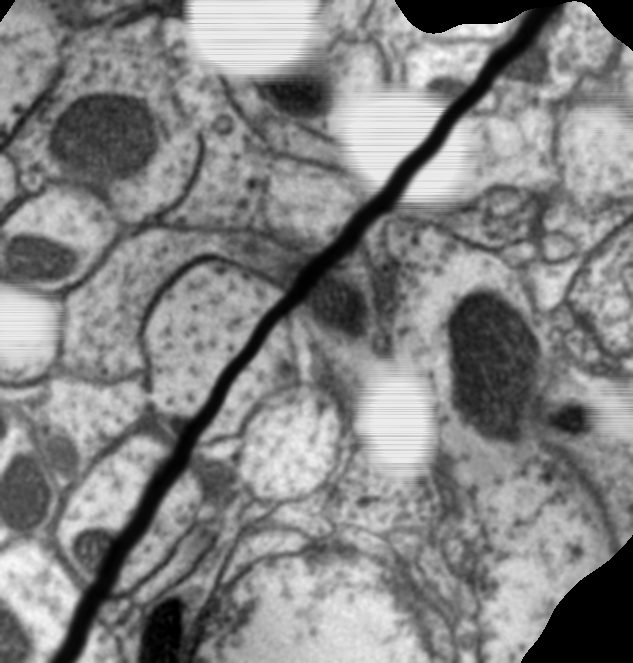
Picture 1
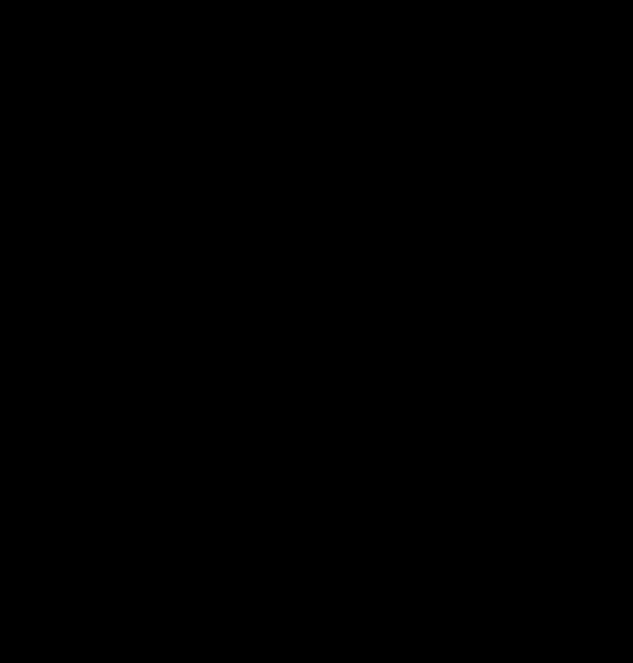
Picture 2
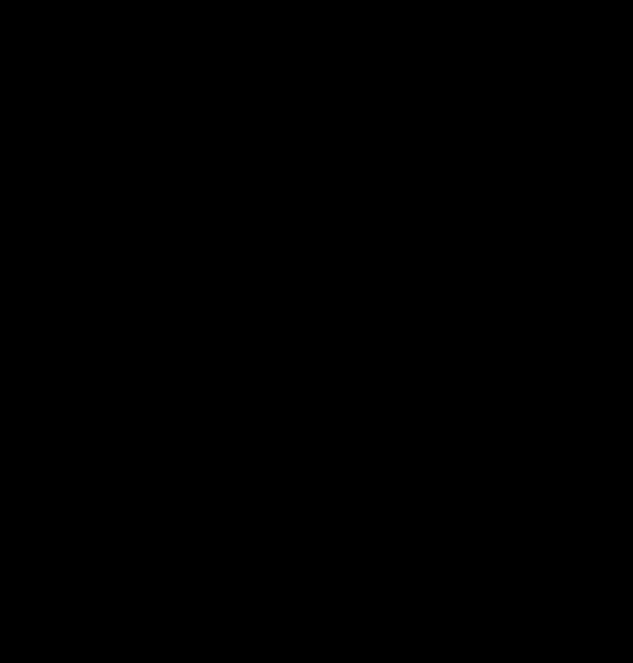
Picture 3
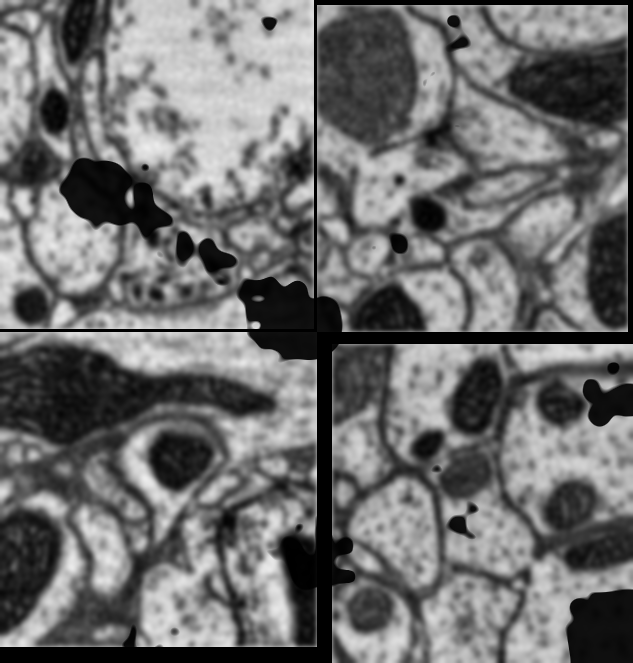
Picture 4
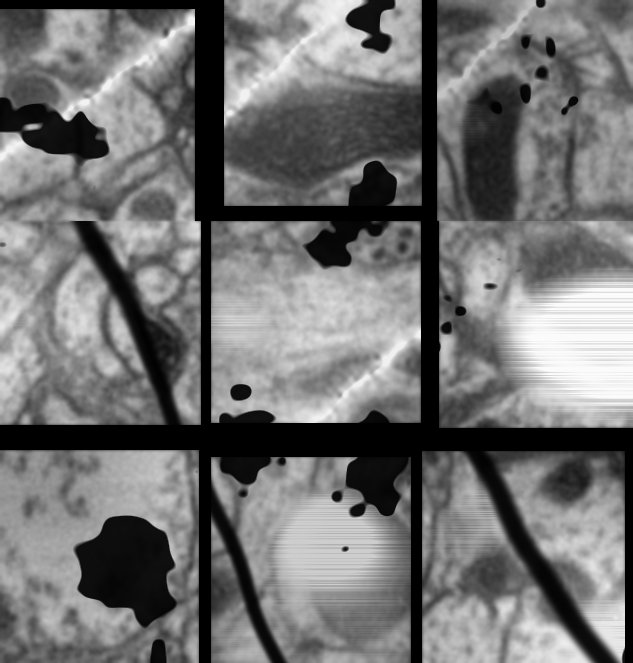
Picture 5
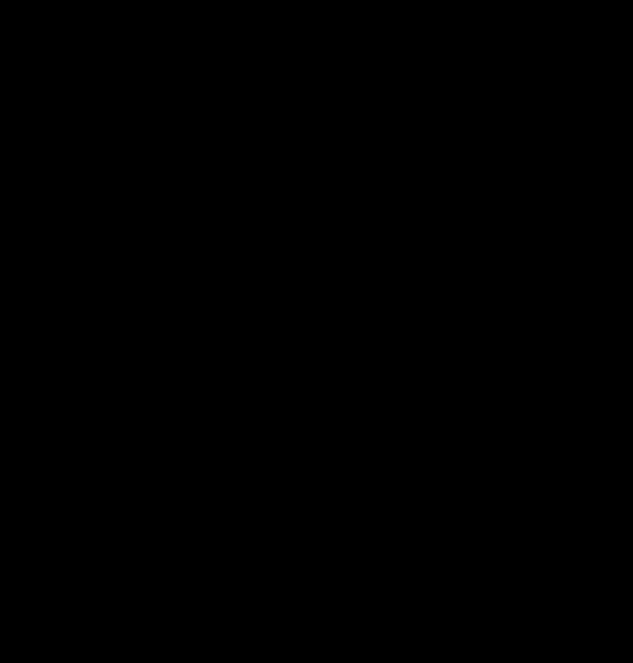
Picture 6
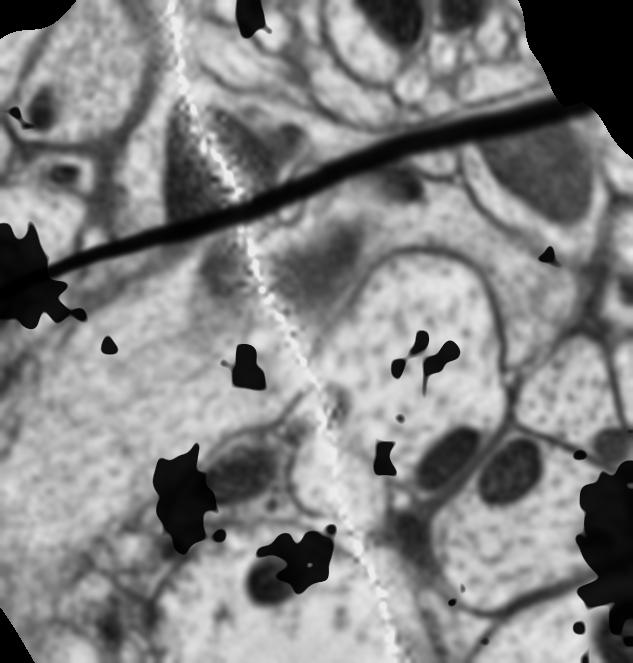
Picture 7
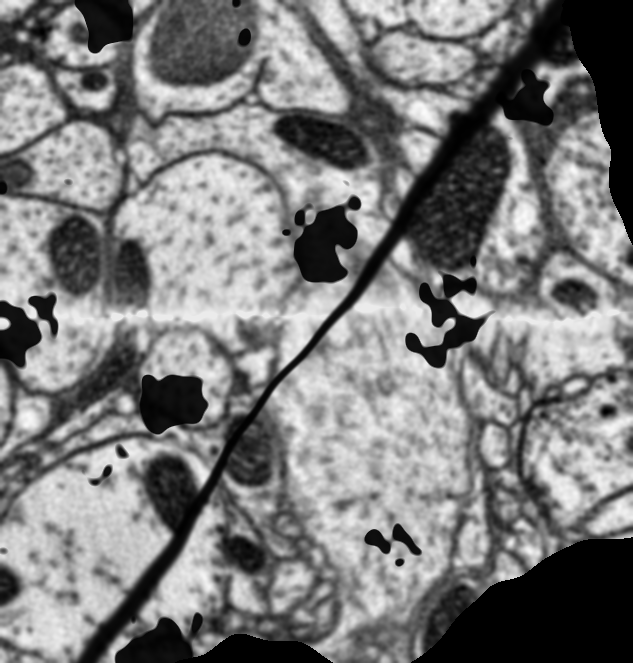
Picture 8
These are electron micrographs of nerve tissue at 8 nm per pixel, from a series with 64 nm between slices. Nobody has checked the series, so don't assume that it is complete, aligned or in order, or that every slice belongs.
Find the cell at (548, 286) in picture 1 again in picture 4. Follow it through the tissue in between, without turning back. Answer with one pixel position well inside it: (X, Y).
(223, 484)

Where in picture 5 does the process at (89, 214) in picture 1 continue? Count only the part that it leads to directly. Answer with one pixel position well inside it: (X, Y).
(153, 220)

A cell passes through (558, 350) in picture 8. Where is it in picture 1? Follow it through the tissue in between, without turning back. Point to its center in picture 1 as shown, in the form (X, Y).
(606, 153)

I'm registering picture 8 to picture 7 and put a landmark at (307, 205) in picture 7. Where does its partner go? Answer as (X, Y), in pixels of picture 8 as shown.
(374, 193)

